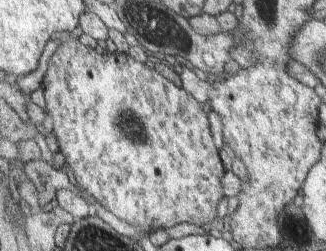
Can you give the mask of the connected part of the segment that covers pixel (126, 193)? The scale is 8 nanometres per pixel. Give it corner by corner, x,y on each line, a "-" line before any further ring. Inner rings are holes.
80,41
65,42
58,47
52,56
50,69
41,84
41,88
46,98
46,112
54,117
56,123
55,134
60,141
60,153
66,158
66,168
71,172
74,182
93,195
106,209
123,221
143,228
147,232
175,227
182,223
192,223
202,227
212,224
218,218
217,210
219,210
219,206
217,204
227,198
223,194
225,166
223,166
219,148
213,140
211,122
209,122
209,106
198,101
191,92
187,92
185,88
174,84
171,79
163,76
159,70
149,68
147,64
135,60
129,53
105,52
101,54
96,47
91,48
91,46
86,46

